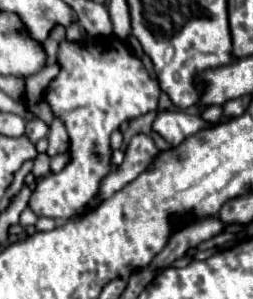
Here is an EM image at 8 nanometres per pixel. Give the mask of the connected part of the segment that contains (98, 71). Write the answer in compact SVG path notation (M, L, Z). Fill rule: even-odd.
M117 36L95 38L91 46L61 40L57 64L59 74L45 88L43 100L49 104L53 116L67 128L71 162L61 174L51 176L51 188L39 188L37 182L29 208L37 216L67 222L77 210L81 210L81 206L87 206L95 198L99 182L111 172L111 148L105 140L121 122L157 110L161 88L157 80L149 76L143 62L131 54L129 46Z

